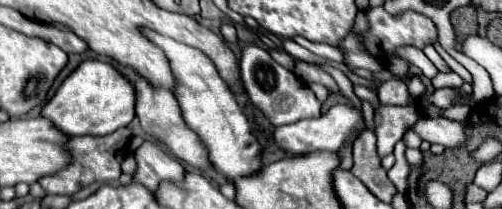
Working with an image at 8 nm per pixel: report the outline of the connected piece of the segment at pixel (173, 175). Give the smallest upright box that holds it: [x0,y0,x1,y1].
[134,141,186,191]

